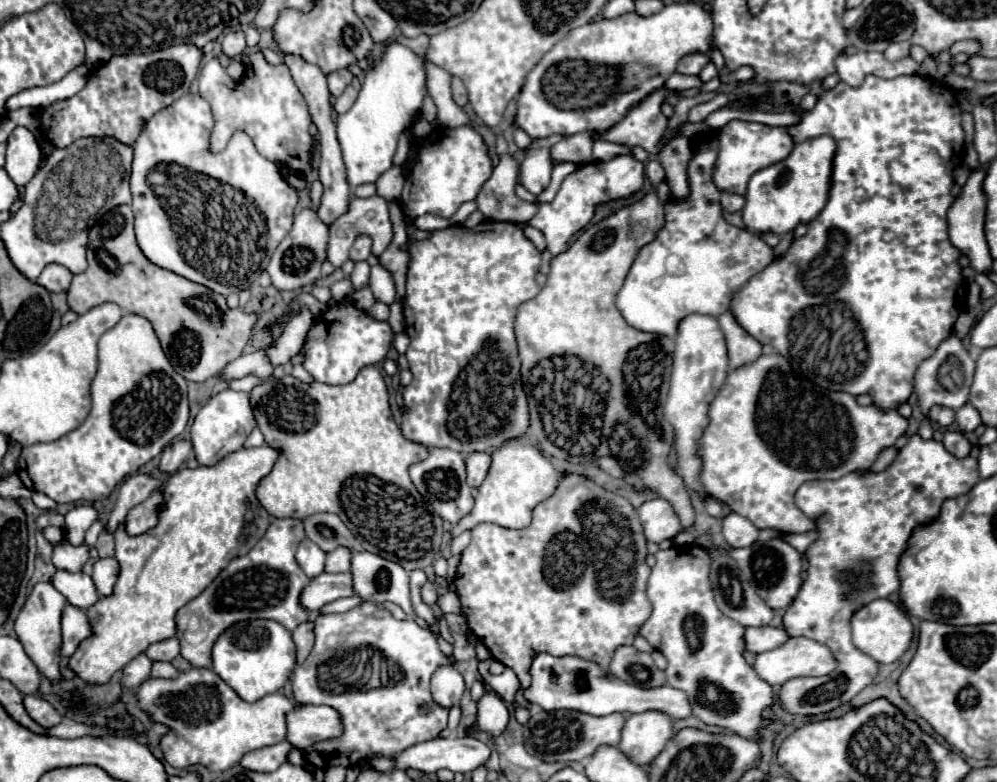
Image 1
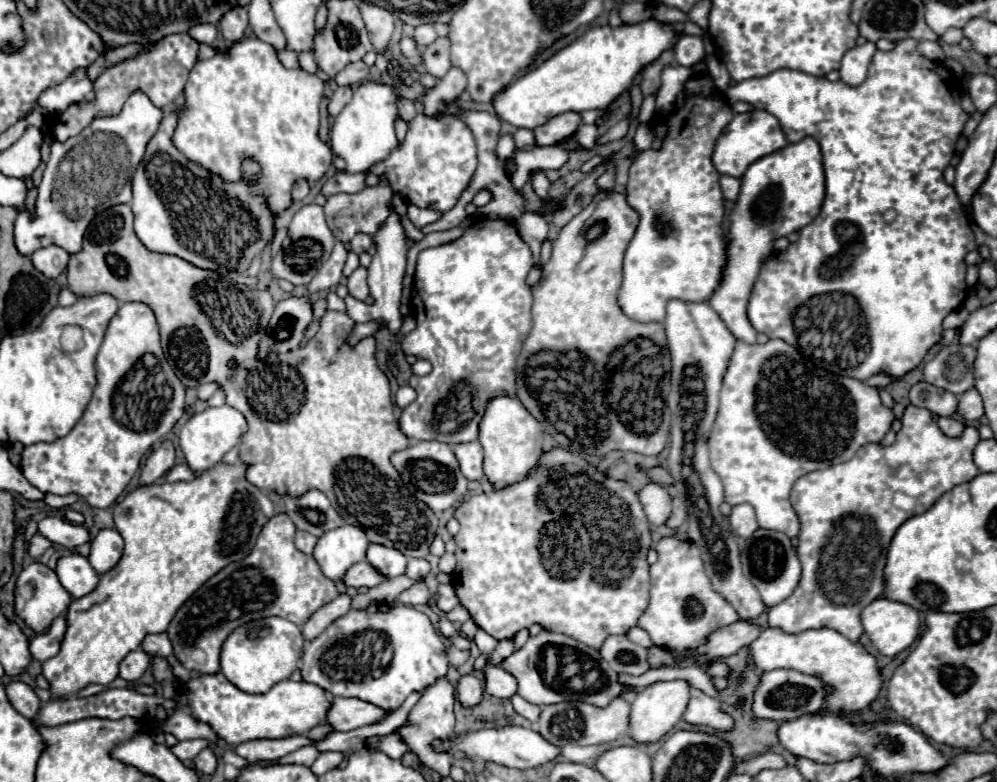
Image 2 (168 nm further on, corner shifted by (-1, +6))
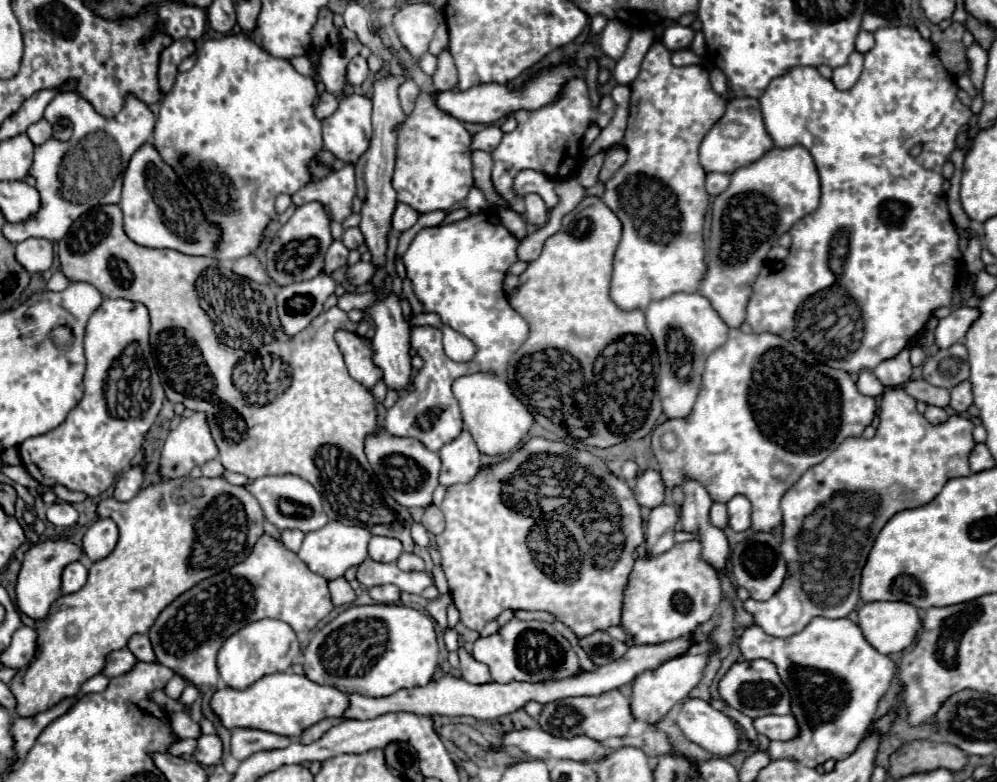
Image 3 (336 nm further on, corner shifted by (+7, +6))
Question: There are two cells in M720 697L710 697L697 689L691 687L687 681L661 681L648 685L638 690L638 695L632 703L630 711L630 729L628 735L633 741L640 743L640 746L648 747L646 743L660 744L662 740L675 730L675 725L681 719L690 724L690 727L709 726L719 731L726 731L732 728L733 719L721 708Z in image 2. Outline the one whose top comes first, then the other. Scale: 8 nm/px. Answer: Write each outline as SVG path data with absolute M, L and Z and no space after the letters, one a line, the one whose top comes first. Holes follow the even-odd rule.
M661 681L648 685L644 689L638 690L638 695L632 703L630 711L630 729L628 735L633 741L640 743L640 746L648 747L646 743L660 744L662 740L675 730L686 712L686 706L689 700L689 687L687 681Z
M689 687L689 700L683 720L690 724L690 727L709 726L719 731L726 731L732 728L733 719L721 708L720 697L710 697L697 689Z

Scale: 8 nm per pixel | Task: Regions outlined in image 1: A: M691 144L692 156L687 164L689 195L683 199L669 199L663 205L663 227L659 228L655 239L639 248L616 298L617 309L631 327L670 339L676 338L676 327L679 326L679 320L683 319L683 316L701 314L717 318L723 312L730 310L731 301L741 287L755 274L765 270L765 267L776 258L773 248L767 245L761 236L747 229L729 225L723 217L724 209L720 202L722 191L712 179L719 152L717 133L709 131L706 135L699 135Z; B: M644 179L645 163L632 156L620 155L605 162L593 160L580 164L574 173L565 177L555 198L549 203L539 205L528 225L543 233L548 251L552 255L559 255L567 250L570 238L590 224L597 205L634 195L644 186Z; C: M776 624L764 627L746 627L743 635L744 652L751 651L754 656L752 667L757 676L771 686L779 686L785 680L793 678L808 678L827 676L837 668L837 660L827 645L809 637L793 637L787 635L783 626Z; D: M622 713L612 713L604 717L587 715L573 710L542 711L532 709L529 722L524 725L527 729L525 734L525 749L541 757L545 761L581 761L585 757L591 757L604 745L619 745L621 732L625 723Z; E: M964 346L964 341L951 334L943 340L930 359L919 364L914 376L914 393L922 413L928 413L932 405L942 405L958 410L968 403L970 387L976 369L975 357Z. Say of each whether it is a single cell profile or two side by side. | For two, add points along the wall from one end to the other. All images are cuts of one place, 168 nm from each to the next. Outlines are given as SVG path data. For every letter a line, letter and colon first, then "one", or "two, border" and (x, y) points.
A: one
B: one
C: two, border (789, 636), (781, 644), (753, 655)
D: one
E: one

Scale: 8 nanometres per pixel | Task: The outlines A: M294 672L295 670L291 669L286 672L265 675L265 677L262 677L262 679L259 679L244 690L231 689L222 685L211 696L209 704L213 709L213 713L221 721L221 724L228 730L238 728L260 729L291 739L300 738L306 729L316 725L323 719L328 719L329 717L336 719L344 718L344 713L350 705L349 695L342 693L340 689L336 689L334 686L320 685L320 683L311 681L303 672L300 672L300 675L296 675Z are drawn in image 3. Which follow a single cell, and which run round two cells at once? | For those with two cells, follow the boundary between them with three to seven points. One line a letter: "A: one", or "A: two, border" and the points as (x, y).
A: one

